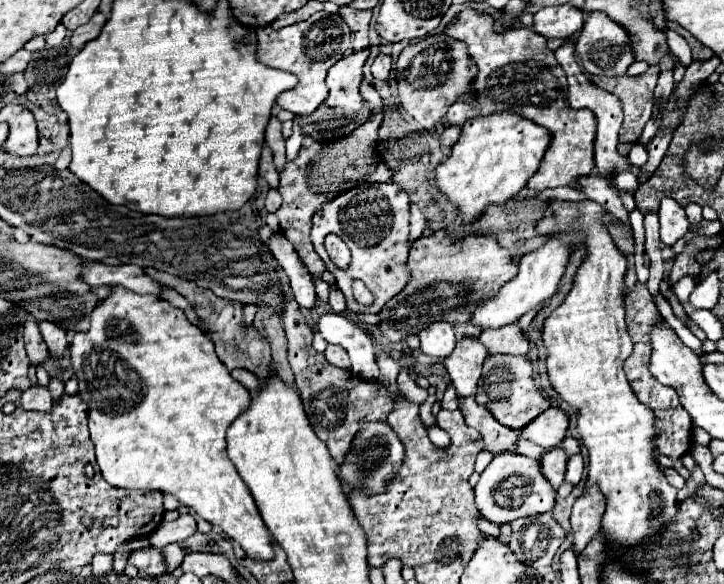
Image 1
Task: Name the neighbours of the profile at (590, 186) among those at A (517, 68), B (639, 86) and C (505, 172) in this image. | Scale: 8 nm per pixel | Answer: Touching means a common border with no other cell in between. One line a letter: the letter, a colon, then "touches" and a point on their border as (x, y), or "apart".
A: touches (581, 176)
B: apart
C: apart

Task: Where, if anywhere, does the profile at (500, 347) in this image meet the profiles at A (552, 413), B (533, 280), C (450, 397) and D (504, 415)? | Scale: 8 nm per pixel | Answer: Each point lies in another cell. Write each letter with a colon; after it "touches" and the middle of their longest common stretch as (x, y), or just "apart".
A: apart
B: touches (500, 326)
C: apart
D: touches (507, 354)

